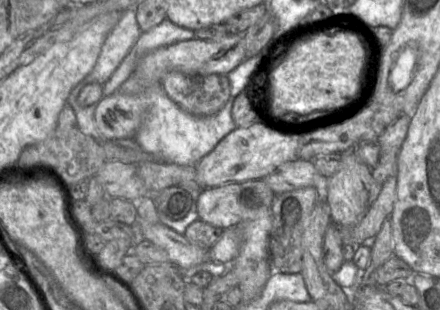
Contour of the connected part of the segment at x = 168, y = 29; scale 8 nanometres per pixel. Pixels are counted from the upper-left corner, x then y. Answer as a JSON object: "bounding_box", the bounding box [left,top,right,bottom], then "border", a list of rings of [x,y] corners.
{"bounding_box":[103,18,196,97],"border":[[[167,18],[159,25],[142,32],[128,55],[103,85],[103,97],[117,92],[124,81],[134,72],[140,59],[149,52],[193,38],[196,38],[195,31],[178,26]]]}

